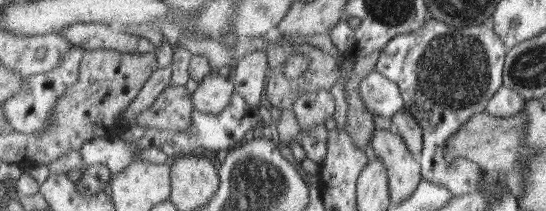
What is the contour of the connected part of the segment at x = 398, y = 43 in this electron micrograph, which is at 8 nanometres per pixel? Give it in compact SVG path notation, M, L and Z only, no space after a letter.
M433 17L414 32L401 34L390 39L381 49L376 71L394 81L404 99L404 108L420 124L422 129L422 153L419 155L422 179L444 185L453 195L473 192L480 185L480 167L470 159L458 157L452 163L444 159L446 141L472 115L485 111L494 93L502 86L502 72L507 49L494 30L485 24L456 28Z

